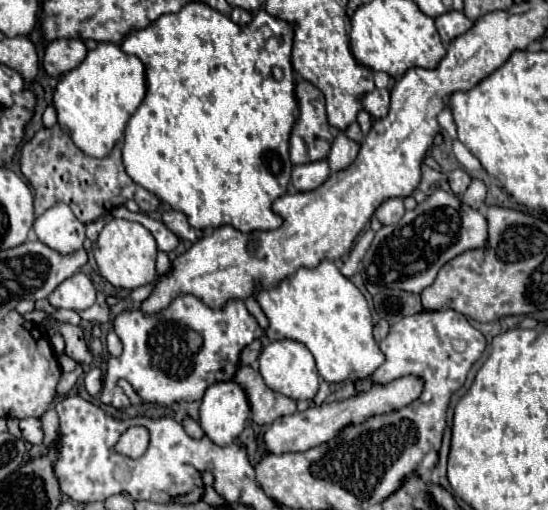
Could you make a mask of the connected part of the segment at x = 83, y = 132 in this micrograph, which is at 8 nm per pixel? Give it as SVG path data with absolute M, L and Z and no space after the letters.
M98 43L98 47L88 51L86 59L76 69L62 75L54 93L54 107L58 113L58 123L72 137L78 149L82 149L86 155L92 157L106 157L112 151L112 147L124 137L124 127L128 119L134 115L134 111L138 109L138 105L142 103L144 95L146 95L144 63L136 55L126 55L114 43Z

